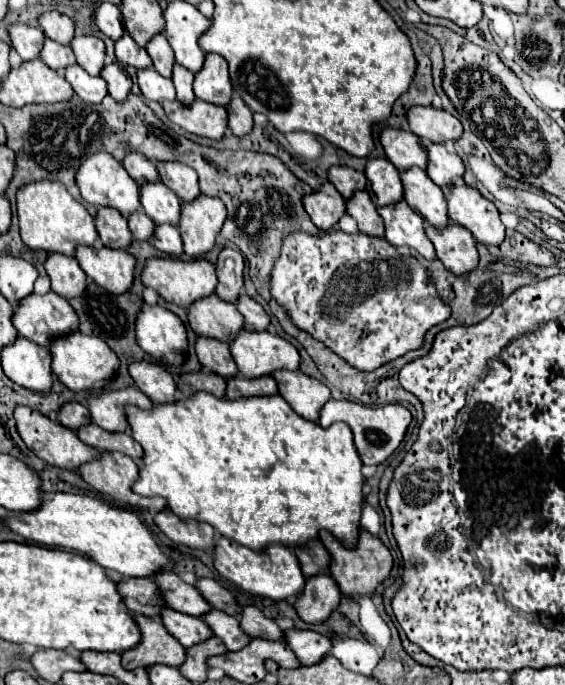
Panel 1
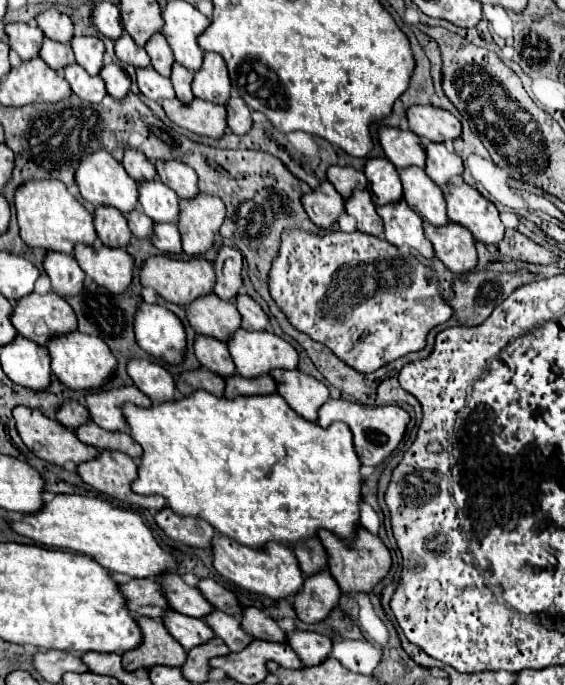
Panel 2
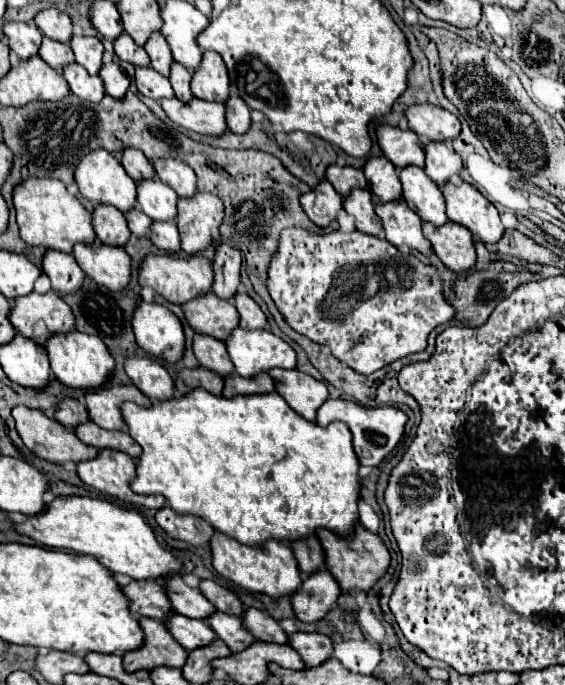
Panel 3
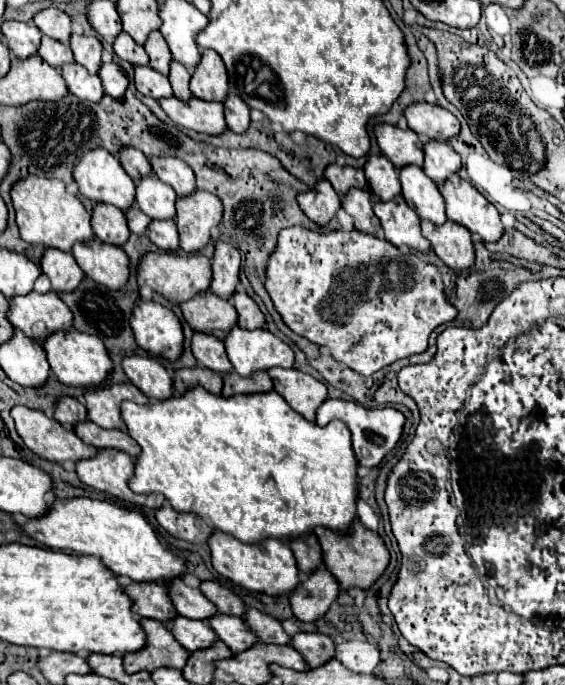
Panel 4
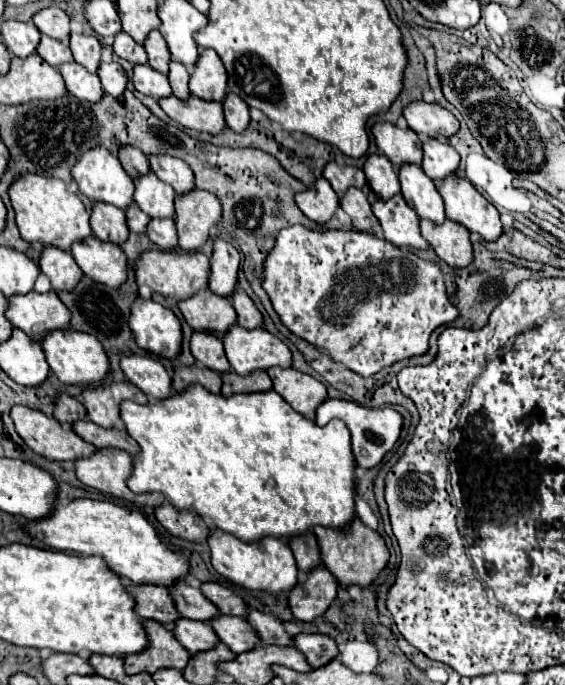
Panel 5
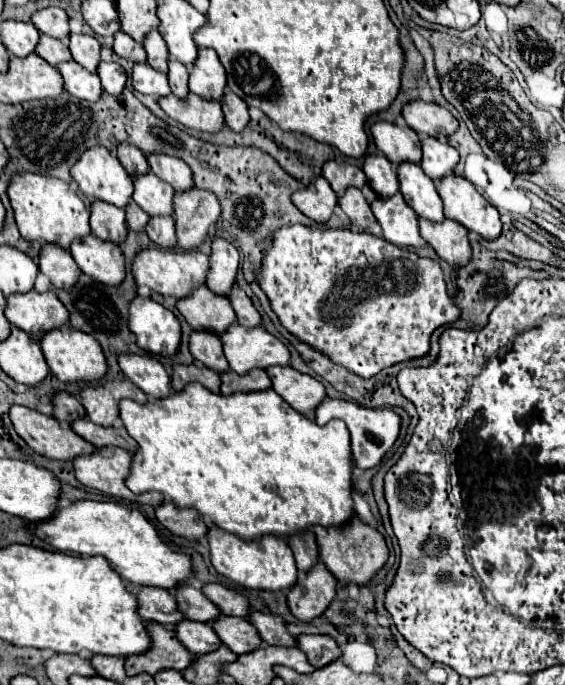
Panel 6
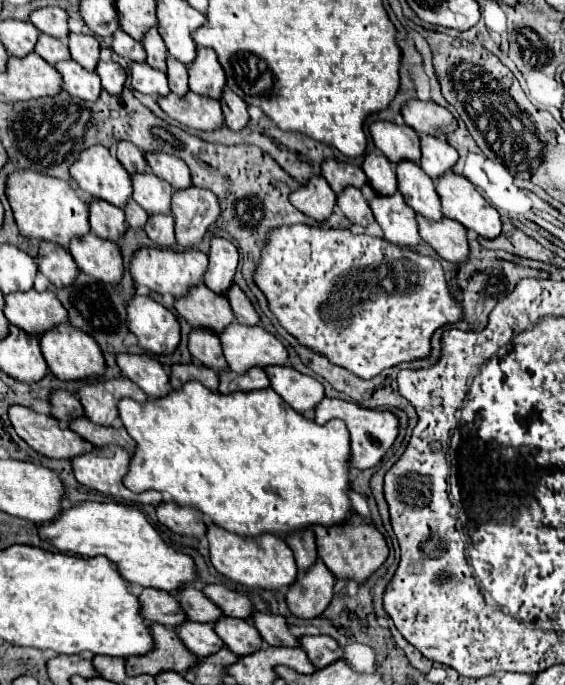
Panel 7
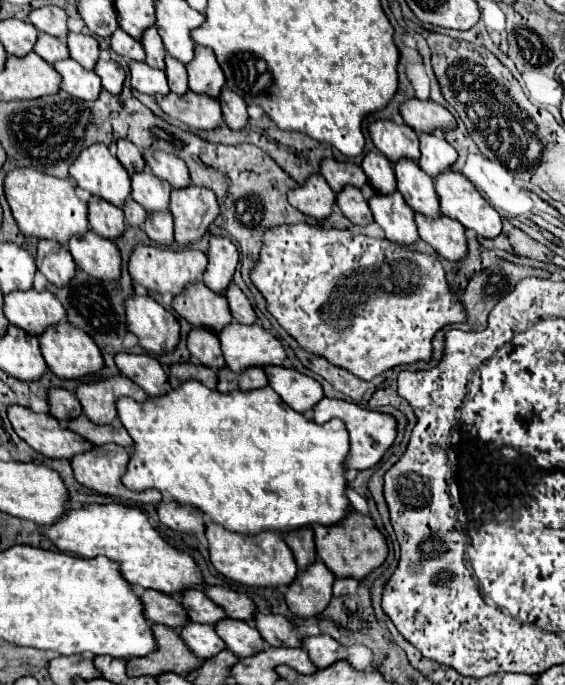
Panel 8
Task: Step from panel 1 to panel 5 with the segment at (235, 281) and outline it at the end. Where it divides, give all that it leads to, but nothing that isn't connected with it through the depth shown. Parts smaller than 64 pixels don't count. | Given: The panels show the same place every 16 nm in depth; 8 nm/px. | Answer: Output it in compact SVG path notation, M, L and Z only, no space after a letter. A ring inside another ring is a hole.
M214 240L214 254L210 258L210 290L222 298L230 298L238 286L240 252L226 240Z

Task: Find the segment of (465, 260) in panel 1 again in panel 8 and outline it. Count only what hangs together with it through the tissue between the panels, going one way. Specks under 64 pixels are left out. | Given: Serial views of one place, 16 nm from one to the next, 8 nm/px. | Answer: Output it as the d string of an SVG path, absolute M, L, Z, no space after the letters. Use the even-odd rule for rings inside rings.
M416 214L416 224L420 238L428 242L442 258L450 262L460 262L468 256L466 228L460 222L446 216L430 220L422 214Z

